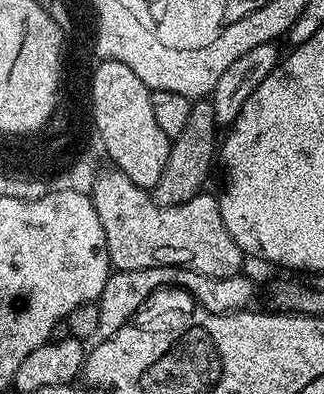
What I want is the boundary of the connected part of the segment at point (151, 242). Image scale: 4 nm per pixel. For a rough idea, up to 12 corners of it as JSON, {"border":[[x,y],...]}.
{"border":[[117,169],[89,196],[114,271],[232,277],[244,253],[200,193],[159,207]]}

